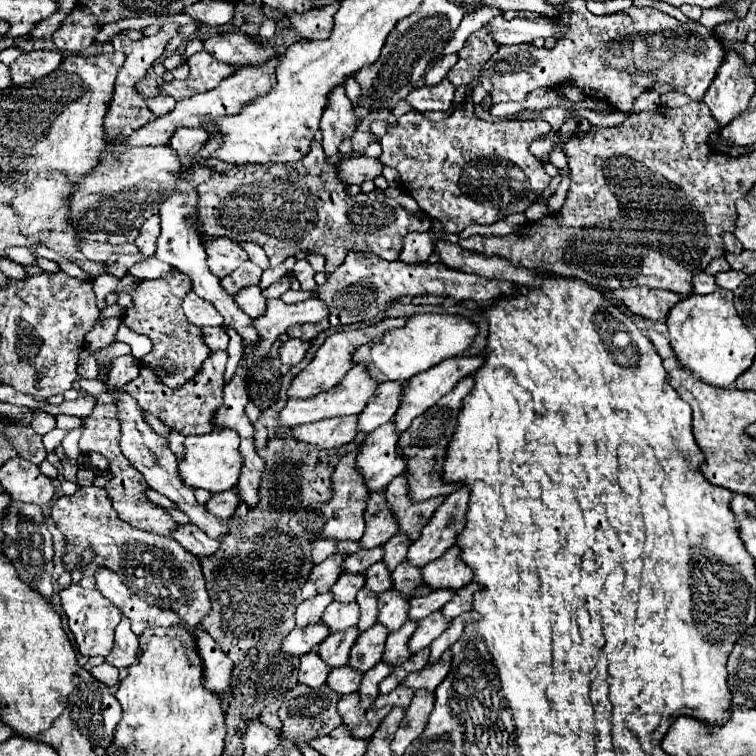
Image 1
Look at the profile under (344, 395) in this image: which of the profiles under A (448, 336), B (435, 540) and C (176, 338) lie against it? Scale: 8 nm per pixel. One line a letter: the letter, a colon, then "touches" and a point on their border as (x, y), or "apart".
A: touches (368, 373)
B: apart
C: apart

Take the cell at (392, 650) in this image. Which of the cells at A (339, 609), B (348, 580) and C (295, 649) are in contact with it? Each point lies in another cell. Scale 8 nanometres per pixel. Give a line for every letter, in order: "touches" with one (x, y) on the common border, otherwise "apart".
A: apart
B: apart
C: apart

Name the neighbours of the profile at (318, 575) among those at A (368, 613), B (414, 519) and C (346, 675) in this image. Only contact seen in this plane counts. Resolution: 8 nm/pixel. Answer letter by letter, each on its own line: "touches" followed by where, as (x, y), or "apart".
A: apart
B: apart
C: apart

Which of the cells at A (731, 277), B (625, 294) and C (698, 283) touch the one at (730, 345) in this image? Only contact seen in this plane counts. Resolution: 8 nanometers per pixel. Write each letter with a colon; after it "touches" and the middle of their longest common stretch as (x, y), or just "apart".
A: touches (725, 289)
B: touches (672, 307)
C: touches (705, 293)

